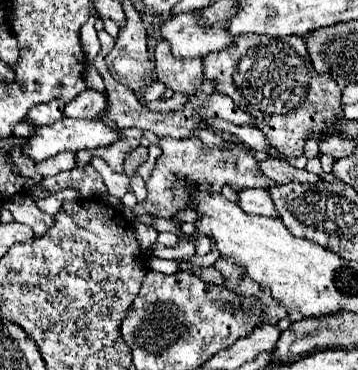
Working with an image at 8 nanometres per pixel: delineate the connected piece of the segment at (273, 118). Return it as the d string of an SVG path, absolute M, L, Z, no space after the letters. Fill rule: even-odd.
M240 35L236 41L222 49L208 53L204 57L204 79L214 81L214 89L222 95L228 95L242 111L250 113L256 123L254 127L260 129L272 147L282 151L288 157L300 157L302 147L310 133L322 131L326 121L342 115L340 103L340 87L330 75L318 75L308 59L306 43L298 35L290 37L268 37L268 35Z

